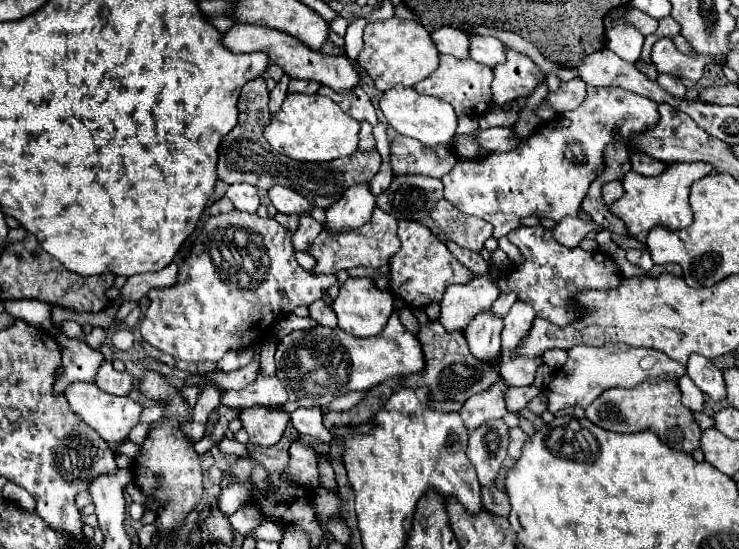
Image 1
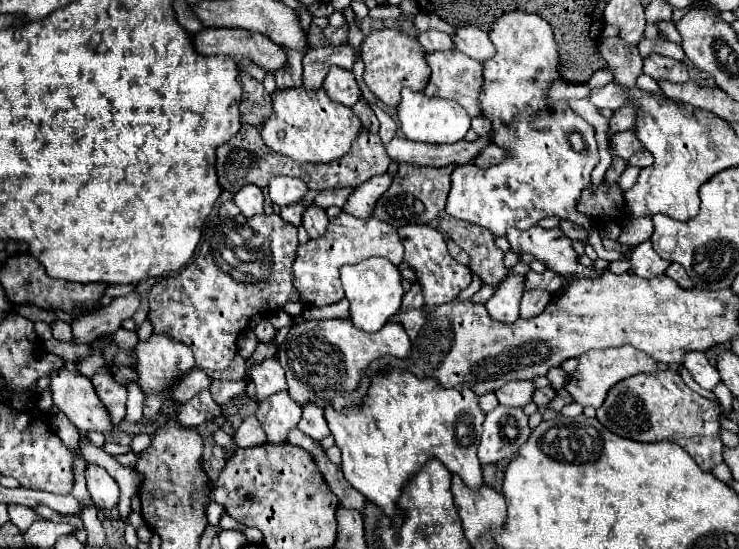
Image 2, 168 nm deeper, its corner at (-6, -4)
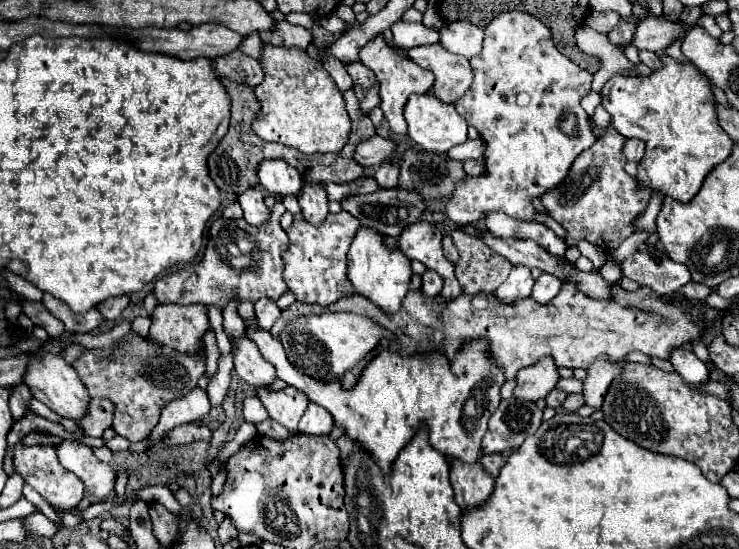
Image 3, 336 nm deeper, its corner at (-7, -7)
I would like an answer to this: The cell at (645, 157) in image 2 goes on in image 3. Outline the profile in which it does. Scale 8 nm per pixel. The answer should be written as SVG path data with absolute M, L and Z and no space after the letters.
M626 140L624 144L624 156L626 160L634 160L634 162L640 162L642 156L644 156L644 144L638 142L638 140Z

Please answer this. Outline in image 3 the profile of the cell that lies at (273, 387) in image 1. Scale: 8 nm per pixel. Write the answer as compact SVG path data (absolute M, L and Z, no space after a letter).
M246 336L234 346L234 370L252 386L270 386L276 380L276 368L270 362L264 362L264 356L256 350L256 344Z

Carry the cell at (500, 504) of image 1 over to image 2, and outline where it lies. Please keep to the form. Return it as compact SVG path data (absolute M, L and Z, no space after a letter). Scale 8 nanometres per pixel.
M483 465L483 481L493 487L495 491L501 491L501 481L503 481L503 471L499 465Z

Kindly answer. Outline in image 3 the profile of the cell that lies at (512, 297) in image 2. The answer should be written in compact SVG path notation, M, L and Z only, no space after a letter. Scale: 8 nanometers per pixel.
M514 266L508 278L504 280L504 284L500 284L500 288L494 294L500 302L514 302L520 298L528 298L532 292L532 284L534 278L530 270L524 266Z

